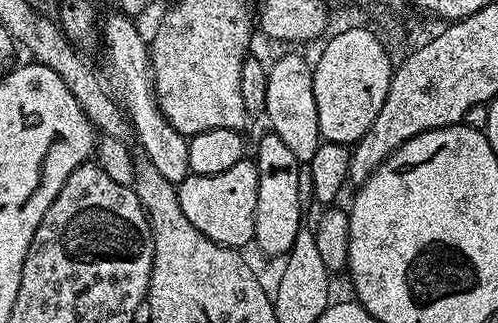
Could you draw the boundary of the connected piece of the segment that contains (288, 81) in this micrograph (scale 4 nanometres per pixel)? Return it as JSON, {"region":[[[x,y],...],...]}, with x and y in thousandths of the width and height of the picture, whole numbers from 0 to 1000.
{"region":[[[576,167],[552,195],[542,195],[542,260],[532,282],[530,344],[542,412],[564,421],[564,433],[596,483],[602,508],[629,495],[645,430],[637,384],[637,310],[629,310],[629,214],[622,189],[614,192],[600,167]]]}

